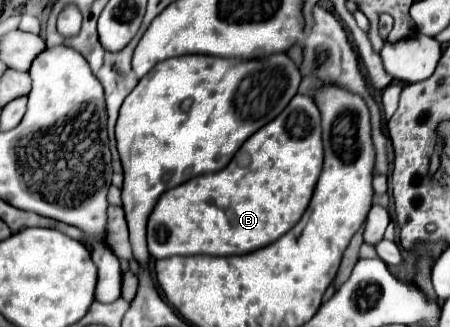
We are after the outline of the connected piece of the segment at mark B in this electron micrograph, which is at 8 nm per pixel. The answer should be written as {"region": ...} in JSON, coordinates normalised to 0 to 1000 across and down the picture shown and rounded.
{"region":[[[656,291],[624,352],[616,352],[536,443],[500,517],[442,535],[398,572],[371,578],[353,602],[327,682],[331,774],[344,792],[384,780],[536,780],[616,737],[678,651],[696,602],[700,560],[713,535],[713,505],[718,431],[709,333],[691,297]]]}

